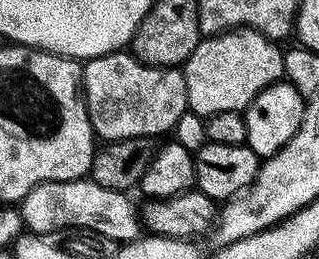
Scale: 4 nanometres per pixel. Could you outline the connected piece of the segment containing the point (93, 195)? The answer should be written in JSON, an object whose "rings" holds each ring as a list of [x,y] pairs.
{"rings":[[[89,178],[44,182],[20,201],[20,215],[23,225],[31,233],[43,238],[49,237],[49,232],[58,232],[61,228],[87,228],[110,240],[129,242],[139,239],[143,231],[141,228],[144,228],[139,209],[136,204],[134,208],[130,198],[127,193],[108,190]]]}

